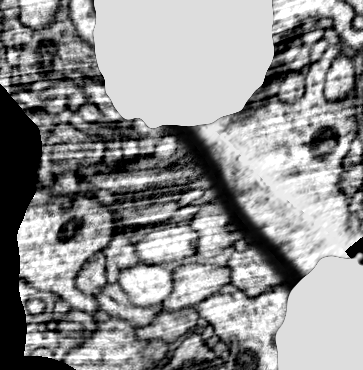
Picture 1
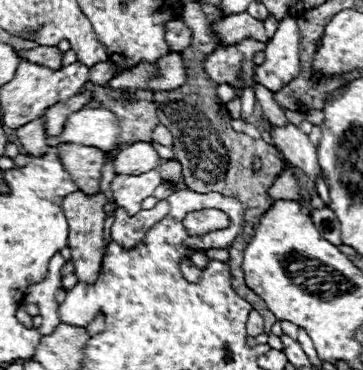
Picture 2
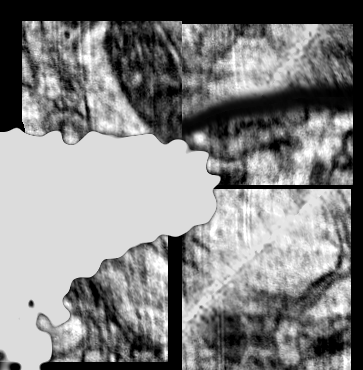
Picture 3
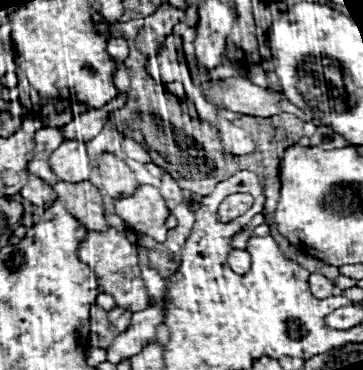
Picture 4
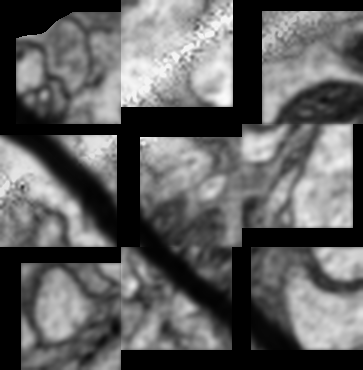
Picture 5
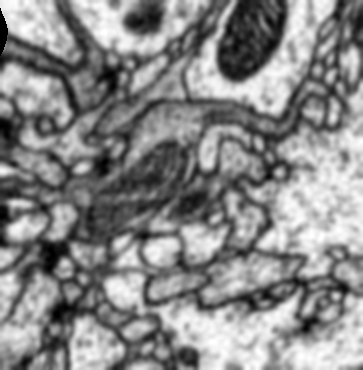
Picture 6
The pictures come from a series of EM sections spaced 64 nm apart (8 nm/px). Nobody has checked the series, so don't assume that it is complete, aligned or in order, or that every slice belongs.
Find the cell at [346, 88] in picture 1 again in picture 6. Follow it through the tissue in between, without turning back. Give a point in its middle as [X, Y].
[350, 61]

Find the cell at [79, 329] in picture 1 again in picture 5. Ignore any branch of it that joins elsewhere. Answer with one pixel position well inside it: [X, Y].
[40, 358]

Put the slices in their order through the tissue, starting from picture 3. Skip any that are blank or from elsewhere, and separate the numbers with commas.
3, 5, 6, 2, 4, 1

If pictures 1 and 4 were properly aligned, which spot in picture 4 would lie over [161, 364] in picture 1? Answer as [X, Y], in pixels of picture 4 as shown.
[0, 191]

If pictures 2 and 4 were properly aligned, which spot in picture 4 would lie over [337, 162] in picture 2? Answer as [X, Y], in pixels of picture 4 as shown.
[308, 95]

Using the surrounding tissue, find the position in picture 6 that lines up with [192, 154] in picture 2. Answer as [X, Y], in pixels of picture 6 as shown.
[152, 196]

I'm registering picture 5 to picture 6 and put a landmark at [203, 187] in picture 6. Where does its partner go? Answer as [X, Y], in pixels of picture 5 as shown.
[171, 210]

